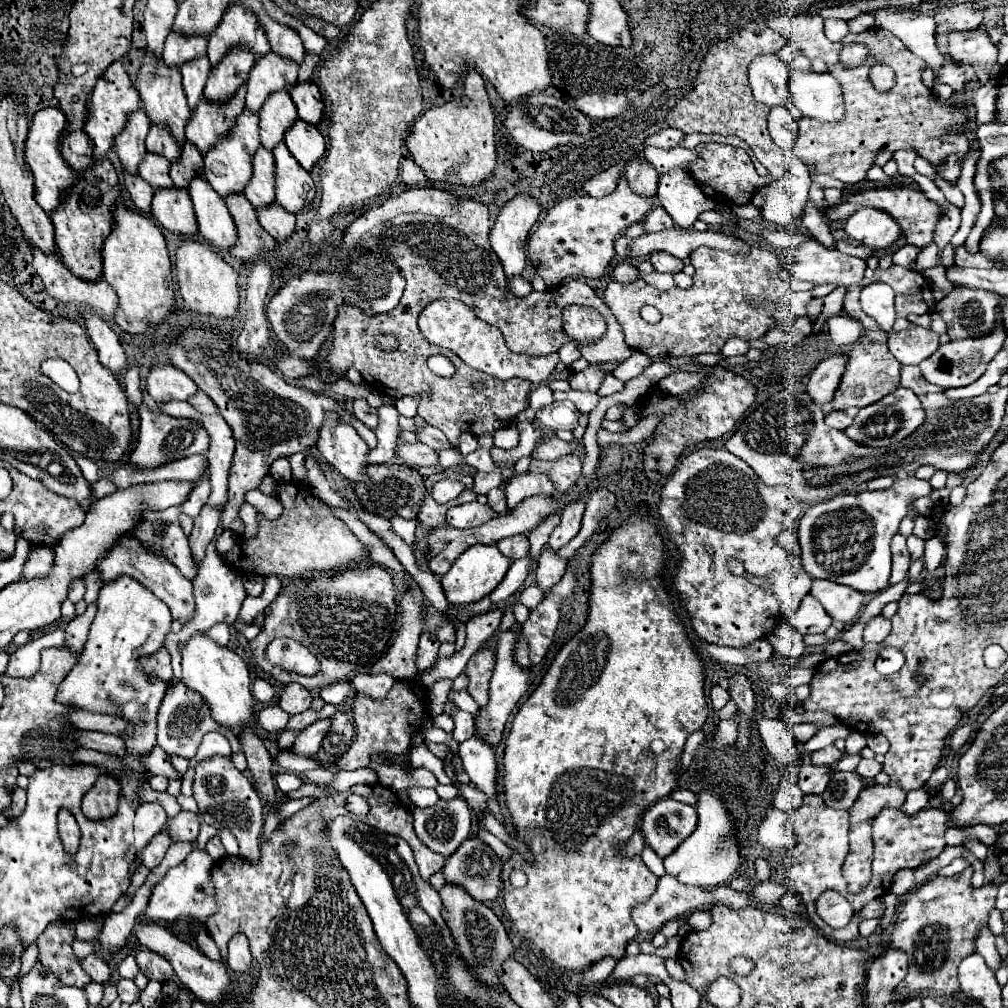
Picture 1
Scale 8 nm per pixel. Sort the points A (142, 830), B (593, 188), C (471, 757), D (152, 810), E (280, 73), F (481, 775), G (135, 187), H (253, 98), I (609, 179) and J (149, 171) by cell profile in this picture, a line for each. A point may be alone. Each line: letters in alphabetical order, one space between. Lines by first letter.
A D
B I
C F
E H
G
J

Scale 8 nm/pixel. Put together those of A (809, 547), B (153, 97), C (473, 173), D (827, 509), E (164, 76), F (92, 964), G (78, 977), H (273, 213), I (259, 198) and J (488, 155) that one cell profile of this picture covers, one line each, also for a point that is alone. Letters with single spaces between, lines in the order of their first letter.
A D
B E
C J
F
G
H
I

